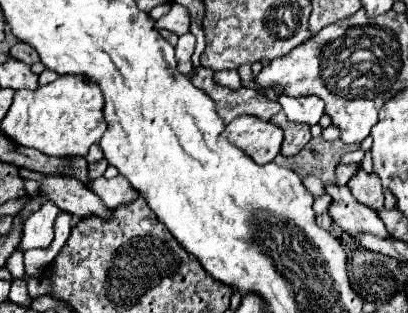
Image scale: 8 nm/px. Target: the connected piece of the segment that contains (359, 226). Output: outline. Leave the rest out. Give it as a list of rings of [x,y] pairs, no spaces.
[[[329,184],[325,186],[327,194],[333,196],[333,204],[329,206],[329,216],[335,220],[337,226],[341,226],[347,234],[373,234],[377,238],[387,238],[389,232],[385,230],[385,224],[381,222],[379,214],[371,210],[369,206],[357,202],[347,190],[347,186]]]

